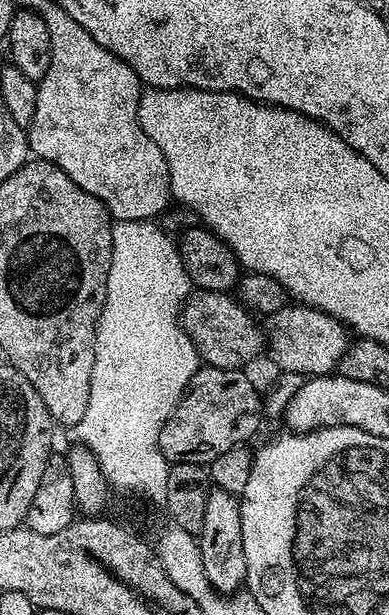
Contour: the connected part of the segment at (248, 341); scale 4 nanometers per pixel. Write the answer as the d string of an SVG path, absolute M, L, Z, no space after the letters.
M191 292L180 314L180 324L198 349L199 358L216 369L242 369L261 349L263 352L264 329L254 320L255 314L229 292Z

